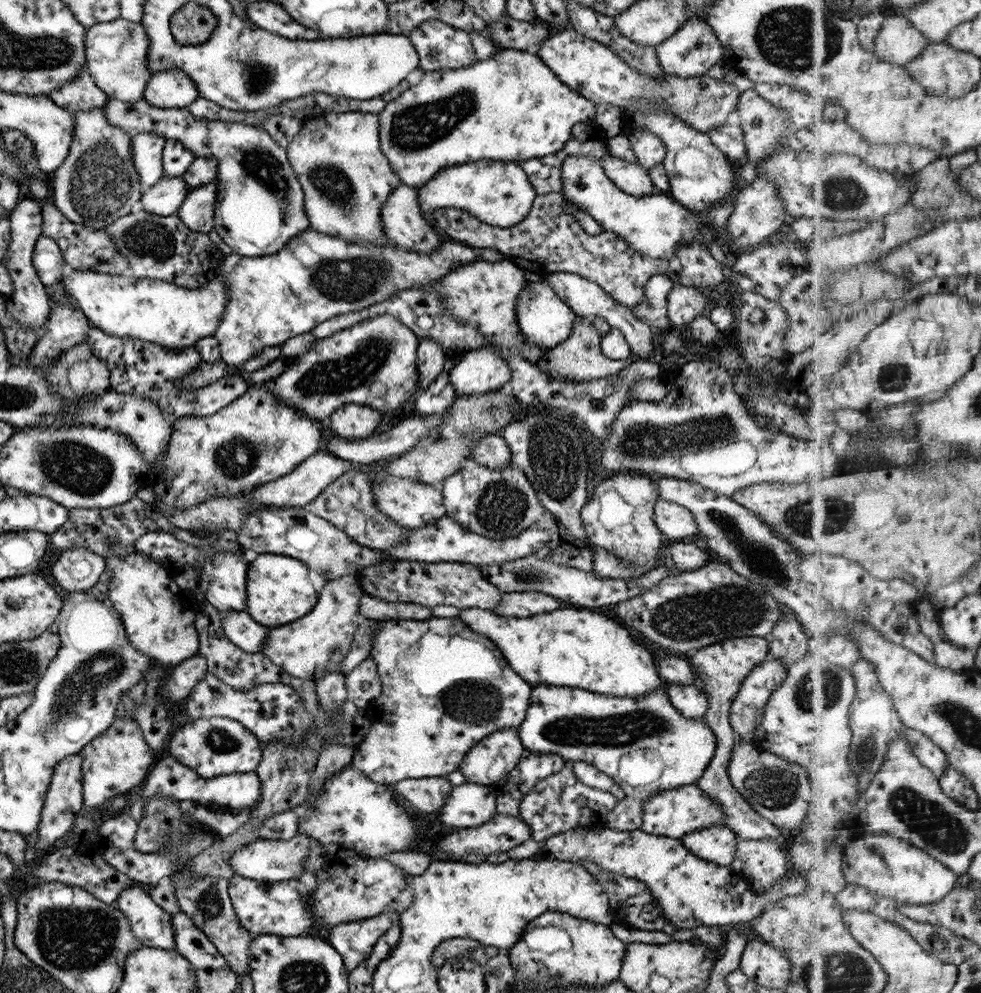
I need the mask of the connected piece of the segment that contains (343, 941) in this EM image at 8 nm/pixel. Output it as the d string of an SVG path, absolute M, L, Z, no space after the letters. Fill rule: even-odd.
M387 912L361 921L337 924L329 930L325 942L341 956L343 966L351 970L367 959L376 940L398 921L395 912Z

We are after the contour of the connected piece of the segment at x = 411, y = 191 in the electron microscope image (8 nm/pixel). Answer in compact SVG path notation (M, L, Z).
M399 184L390 193L387 202L381 206L380 225L386 240L394 242L398 248L405 251L415 251L421 254L434 253L434 248L444 243L447 238L434 232L426 223L419 211L417 203L417 188Z

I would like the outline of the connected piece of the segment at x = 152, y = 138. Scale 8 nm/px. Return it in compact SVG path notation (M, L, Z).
M139 132L130 136L132 163L140 180L141 192L162 177L161 151L165 141L154 132Z

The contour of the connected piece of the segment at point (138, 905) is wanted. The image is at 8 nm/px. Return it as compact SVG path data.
M135 883L119 892L115 907L129 922L129 930L141 947L175 950L172 916L156 906Z

